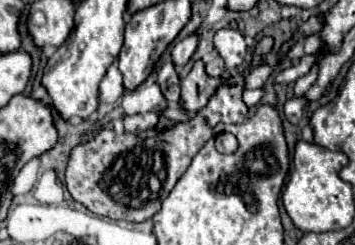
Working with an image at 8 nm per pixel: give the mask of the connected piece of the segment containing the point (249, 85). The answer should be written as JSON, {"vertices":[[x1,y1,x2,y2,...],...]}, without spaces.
{"vertices":[[255,67,251,69,245,77,243,77,243,85,245,89,257,89,257,87,263,87,263,83,267,81,267,77,273,73,273,67]]}

